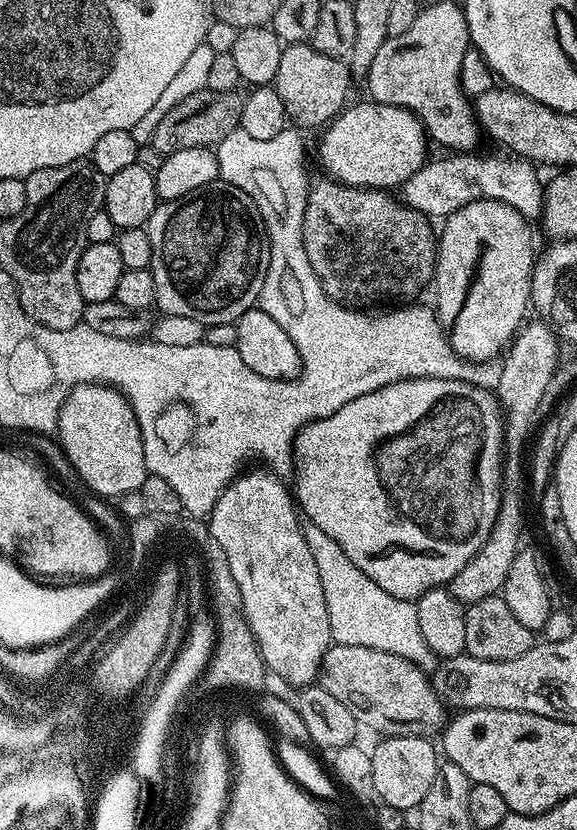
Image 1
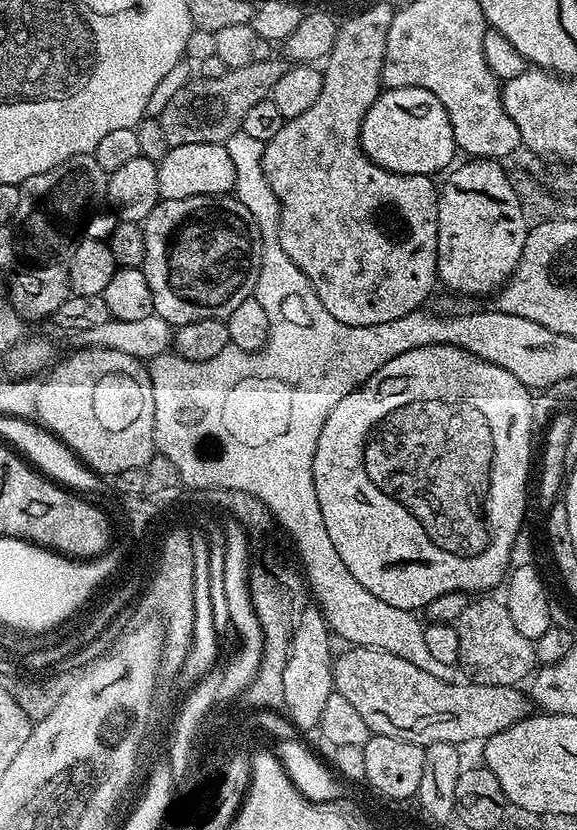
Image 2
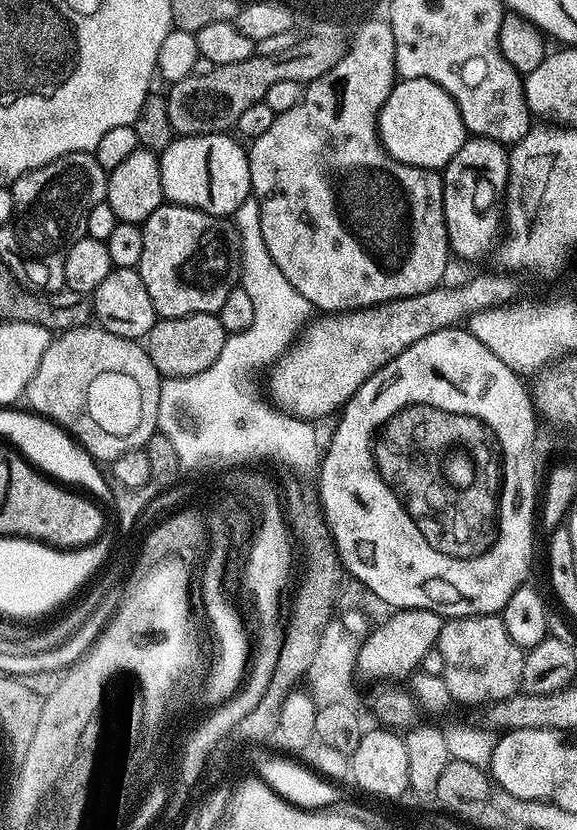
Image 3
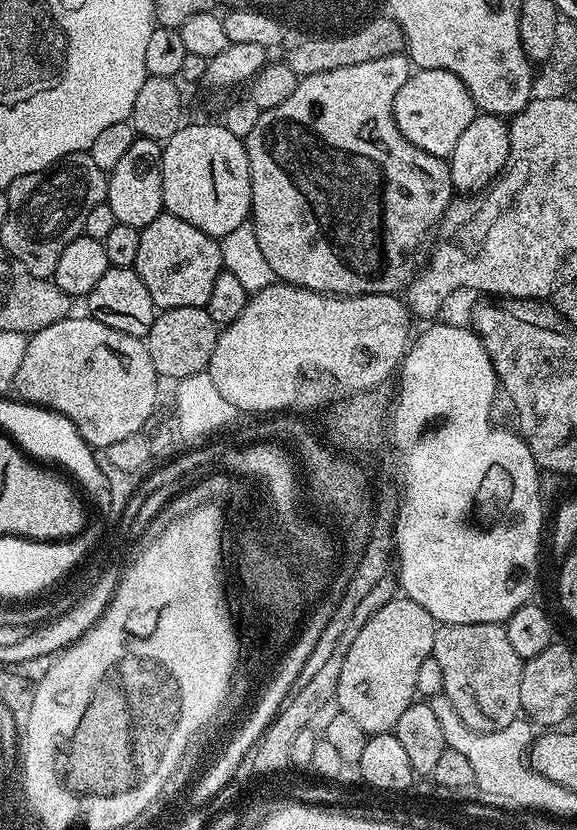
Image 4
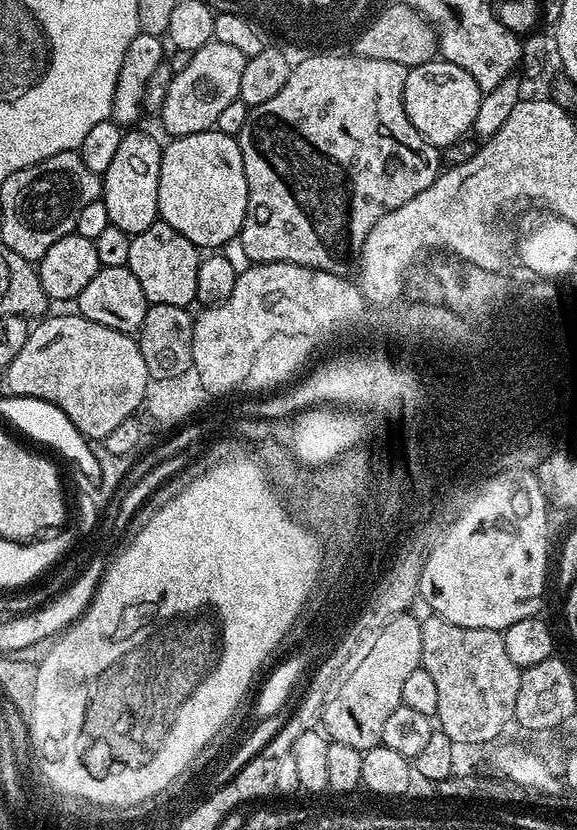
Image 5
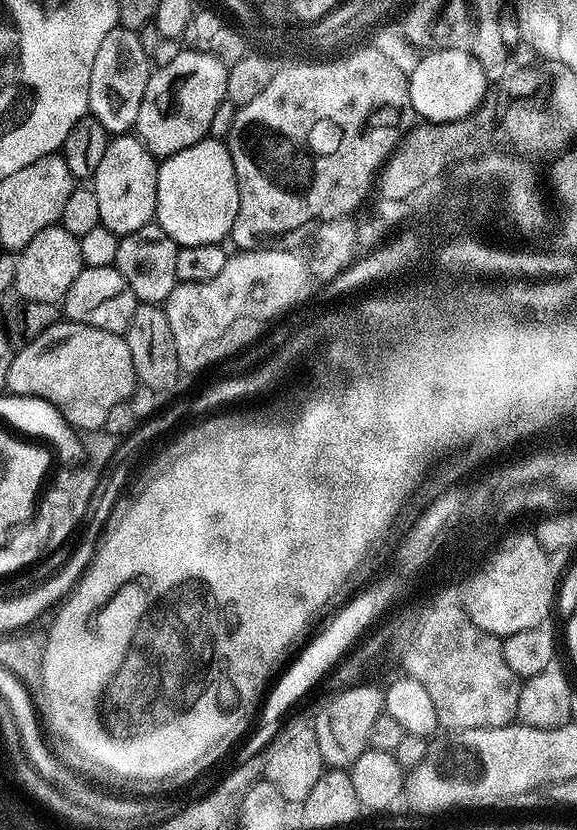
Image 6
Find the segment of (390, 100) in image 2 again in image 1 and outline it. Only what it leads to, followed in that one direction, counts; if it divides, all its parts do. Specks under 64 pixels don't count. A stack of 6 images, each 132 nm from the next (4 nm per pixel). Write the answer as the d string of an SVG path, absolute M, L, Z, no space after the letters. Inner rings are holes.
M364 98L361 104L349 103L322 135L321 166L331 179L350 188L399 189L430 156L428 134L413 112L378 104L371 98Z

